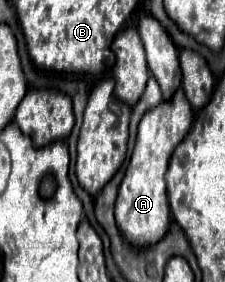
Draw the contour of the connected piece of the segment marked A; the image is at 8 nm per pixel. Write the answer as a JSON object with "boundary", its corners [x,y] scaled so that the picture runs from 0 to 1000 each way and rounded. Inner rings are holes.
{"boundary":[[[791,312],[747,355],[720,355],[702,376],[667,383],[613,440],[596,539],[569,582],[569,610],[551,617],[551,638],[524,667],[524,709],[516,709],[524,809],[587,865],[613,872],[684,865],[720,844],[720,830],[738,830],[738,809],[756,801],[756,738],[747,738],[729,617],[747,596],[756,546],[844,461],[853,411],[862,411],[853,376],[844,362],[827,362],[809,312]]]}

